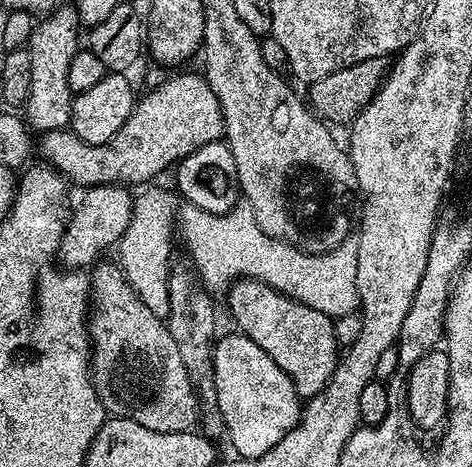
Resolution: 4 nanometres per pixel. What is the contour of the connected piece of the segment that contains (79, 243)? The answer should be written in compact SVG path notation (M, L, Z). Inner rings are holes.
M123 184L113 186L93 186L82 191L83 199L79 207L70 211L63 239L59 245L58 265L67 272L83 272L94 267L104 257L107 249L122 240L129 226L133 194ZM88 266L88 268L86 267Z

